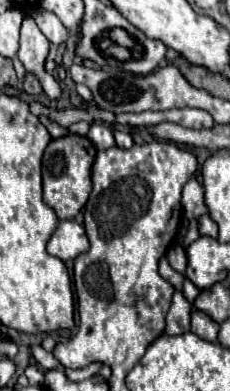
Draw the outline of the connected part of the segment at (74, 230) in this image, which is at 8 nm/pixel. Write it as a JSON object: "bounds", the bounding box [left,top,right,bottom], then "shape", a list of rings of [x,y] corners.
{"bounds":[47,221,89,261],"shape":[[[59,221],[55,233],[47,243],[47,253],[61,261],[71,261],[89,249],[89,239],[83,225],[75,221]]]}

